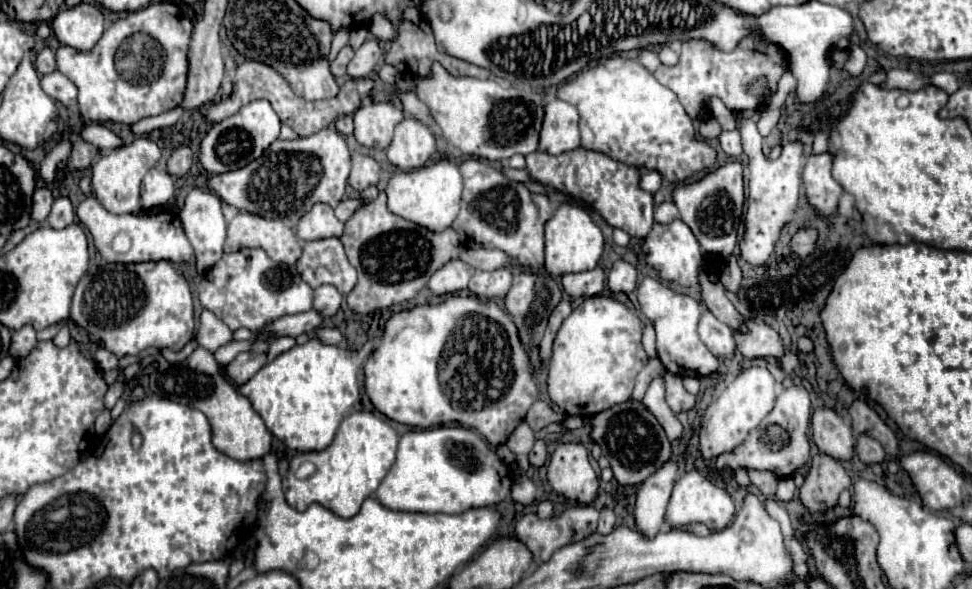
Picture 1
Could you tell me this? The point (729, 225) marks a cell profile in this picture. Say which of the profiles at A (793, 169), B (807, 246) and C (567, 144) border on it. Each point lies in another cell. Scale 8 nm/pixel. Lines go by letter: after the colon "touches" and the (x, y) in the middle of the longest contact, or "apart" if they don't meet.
A: touches (744, 201)
B: apart
C: apart

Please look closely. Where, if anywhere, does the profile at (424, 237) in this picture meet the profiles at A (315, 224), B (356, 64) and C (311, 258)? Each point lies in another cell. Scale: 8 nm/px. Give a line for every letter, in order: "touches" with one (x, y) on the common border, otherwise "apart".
A: touches (343, 229)
B: apart
C: touches (350, 265)

